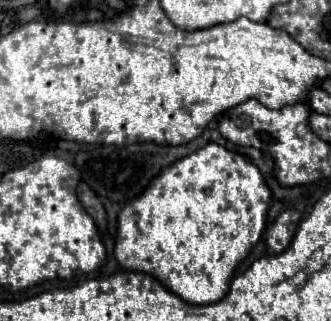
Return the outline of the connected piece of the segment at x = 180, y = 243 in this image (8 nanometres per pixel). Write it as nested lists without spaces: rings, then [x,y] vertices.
[[[208,144],[166,166],[150,180],[148,188],[140,196],[130,200],[118,212],[114,256],[122,268],[154,276],[164,288],[172,290],[188,304],[214,304],[226,296],[238,262],[244,260],[260,240],[270,204],[272,194],[264,184],[260,170],[252,162],[224,146]]]

